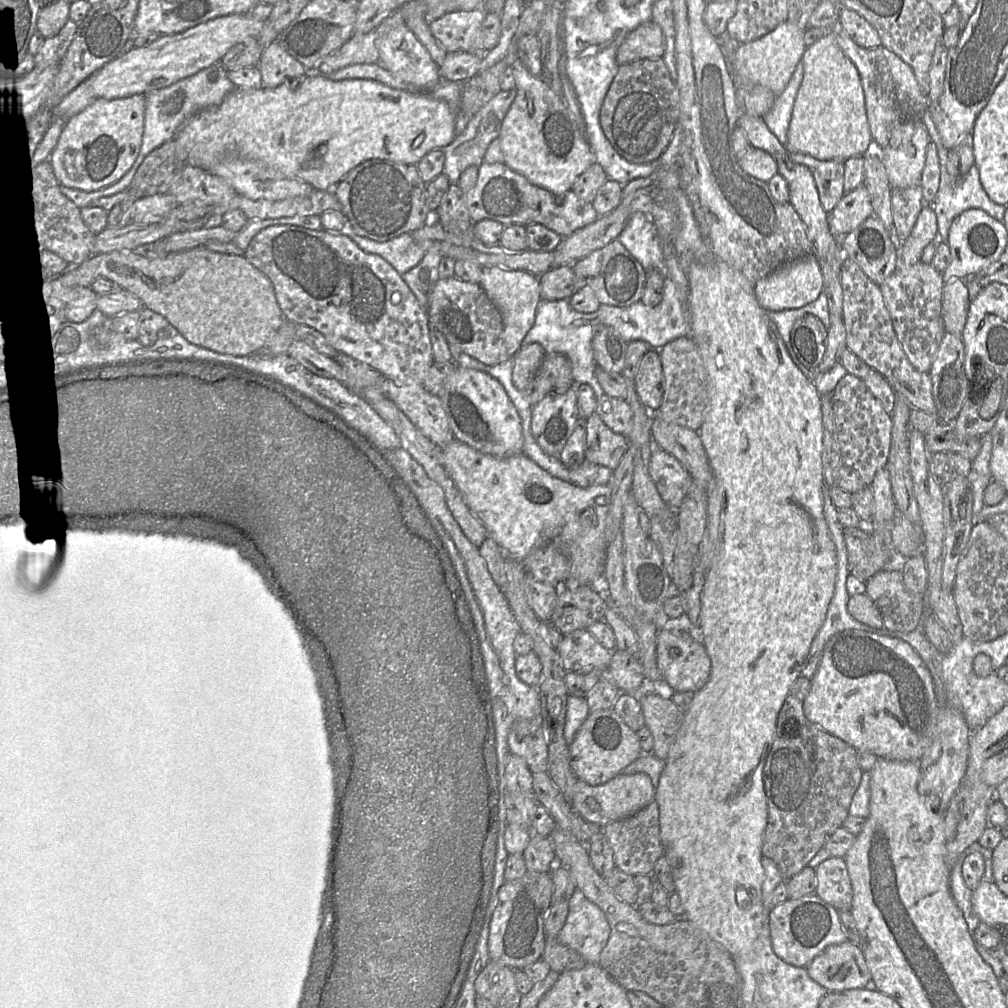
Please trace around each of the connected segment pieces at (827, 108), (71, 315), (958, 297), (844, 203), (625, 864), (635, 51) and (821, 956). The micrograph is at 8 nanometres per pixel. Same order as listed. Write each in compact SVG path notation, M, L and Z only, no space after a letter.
M826 31L821 39L806 48L801 61L803 80L793 106L785 145L787 152L807 154L819 160L846 160L874 149L860 75L837 44L834 35Z
M76 286L63 294L65 320L80 323L97 309L98 295L91 287Z
M950 279L944 283L942 318L946 332L961 337L969 304L970 300L965 279Z
M861 184L844 194L839 203L828 213L828 224L836 239L841 239L874 214L870 195Z
M655 800L633 816L609 823L602 830L613 851L616 868L630 876L651 875L655 863L664 853L659 834L659 809Z
M653 21L645 22L629 32L616 52L618 66L642 59L662 59L665 39L662 29Z
M849 940L827 946L805 968L812 980L834 993L865 988L872 979L862 949Z

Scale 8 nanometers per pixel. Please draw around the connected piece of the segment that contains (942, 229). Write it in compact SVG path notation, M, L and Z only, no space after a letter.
M929 111L924 113L921 122L928 131L930 140L936 145L940 163L940 184L933 201L933 211L936 215L939 240L943 242L947 241L949 228L954 218L970 208L982 209L993 218L1003 221L1006 206L996 204L989 198L981 185L978 168L973 164L968 173L961 180L953 180L947 171L949 150L942 144L940 134Z

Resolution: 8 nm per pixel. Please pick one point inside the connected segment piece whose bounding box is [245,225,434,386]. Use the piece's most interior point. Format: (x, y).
(361, 305)

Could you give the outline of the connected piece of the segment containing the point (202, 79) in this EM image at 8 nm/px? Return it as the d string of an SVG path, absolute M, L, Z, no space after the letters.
M216 63L168 87L154 90L148 94L145 94L144 96L146 108L142 145L139 154L130 170L114 184L93 192L85 192L60 185L61 192L67 198L69 198L79 209L82 209L89 206L93 201L97 199L110 197L125 191L132 183L132 180L144 159L153 150L159 148L167 141L174 139L182 125L193 114L200 110L221 104L224 98L235 88L235 85L227 76L227 70L222 65L220 65L220 63Z

